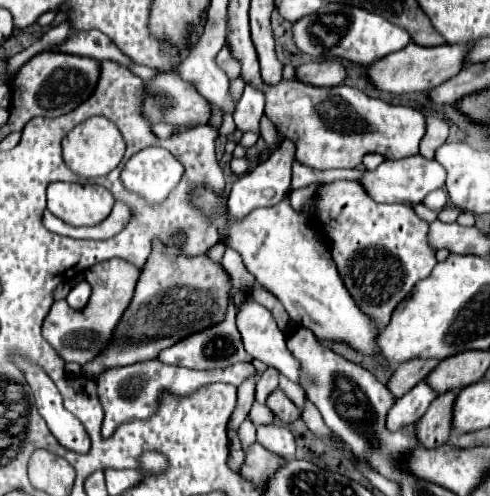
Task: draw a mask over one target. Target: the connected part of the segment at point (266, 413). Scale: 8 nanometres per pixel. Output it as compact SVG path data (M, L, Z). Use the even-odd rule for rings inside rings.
M253 403L251 413L249 413L249 419L251 419L255 425L269 425L269 423L275 421L275 415L271 415L271 409L269 409L267 405Z

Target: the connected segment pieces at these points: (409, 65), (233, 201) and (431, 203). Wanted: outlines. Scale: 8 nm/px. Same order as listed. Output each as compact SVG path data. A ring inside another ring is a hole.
M409 43L407 47L389 53L387 57L371 63L365 69L367 79L371 81L371 85L379 91L387 91L387 93L395 93L395 95L403 95L403 93L415 93L415 91L429 91L433 87L437 87L439 83L451 79L451 75L455 75L467 57L467 51L471 49L473 43L469 45L439 45L439 47L417 47L415 43Z
M283 139L283 147L279 147L277 151L273 151L273 155L257 165L251 173L245 173L231 189L229 193L229 211L233 217L245 217L249 211L253 211L255 207L273 207L277 203L281 203L287 193L289 193L289 185L291 185L291 163L295 157L293 151L293 143L289 139Z
M437 189L437 191L433 191L433 193L429 193L425 199L423 199L423 203L429 207L429 209L435 209L435 211L441 211L445 205L447 205L447 193L445 193L445 189Z

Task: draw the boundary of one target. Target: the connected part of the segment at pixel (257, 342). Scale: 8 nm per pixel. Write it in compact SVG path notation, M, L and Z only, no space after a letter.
M247 301L237 311L237 327L245 343L245 351L279 369L293 383L299 383L299 363L285 347L285 333L277 327L273 315L259 303Z

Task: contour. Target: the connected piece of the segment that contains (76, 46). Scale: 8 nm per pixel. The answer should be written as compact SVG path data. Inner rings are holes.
M87 31L87 33L77 33L69 35L69 39L59 47L63 53L75 53L75 55L85 55L97 61L103 59L115 59L123 65L129 65L131 59L125 59L125 55L99 31Z

